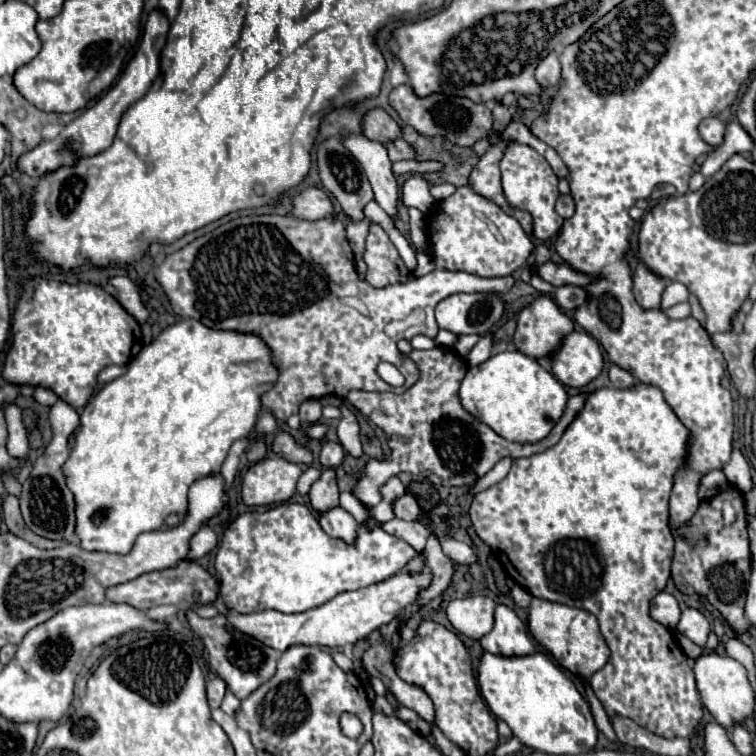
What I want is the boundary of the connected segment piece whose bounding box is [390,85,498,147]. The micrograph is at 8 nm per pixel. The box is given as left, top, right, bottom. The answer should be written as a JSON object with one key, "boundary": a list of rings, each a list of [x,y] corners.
{"boundary":[[[408,85],[396,87],[390,93],[390,103],[400,113],[404,123],[414,127],[422,135],[446,137],[454,145],[462,145],[462,147],[474,145],[484,135],[490,135],[492,143],[498,141],[498,135],[492,133],[492,113],[482,103],[474,103],[470,99],[458,99],[458,97],[444,97],[440,93],[432,93],[420,99],[414,95],[414,91]]]}

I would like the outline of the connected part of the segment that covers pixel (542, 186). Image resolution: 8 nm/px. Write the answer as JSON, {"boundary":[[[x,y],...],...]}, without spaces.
{"boundary":[[[512,143],[504,153],[500,169],[504,175],[504,197],[510,203],[510,207],[528,211],[534,217],[534,237],[538,241],[552,239],[560,231],[564,219],[560,219],[560,215],[556,215],[554,211],[554,203],[560,193],[558,193],[558,177],[554,175],[548,161],[532,147]]]}

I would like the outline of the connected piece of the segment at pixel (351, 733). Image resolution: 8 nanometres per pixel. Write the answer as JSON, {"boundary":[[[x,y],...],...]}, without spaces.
{"boundary":[[[344,713],[340,717],[340,729],[346,737],[356,737],[358,735],[358,729],[356,729],[356,715],[352,713]]]}

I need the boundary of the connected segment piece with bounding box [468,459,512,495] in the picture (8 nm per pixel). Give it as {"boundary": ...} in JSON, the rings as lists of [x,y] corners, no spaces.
{"boundary":[[[502,459],[492,471],[488,471],[484,477],[476,479],[476,483],[472,485],[472,489],[470,489],[468,493],[470,493],[470,495],[476,495],[476,493],[492,487],[494,483],[498,483],[498,481],[504,479],[504,475],[510,471],[510,465],[512,465],[512,459]]]}

